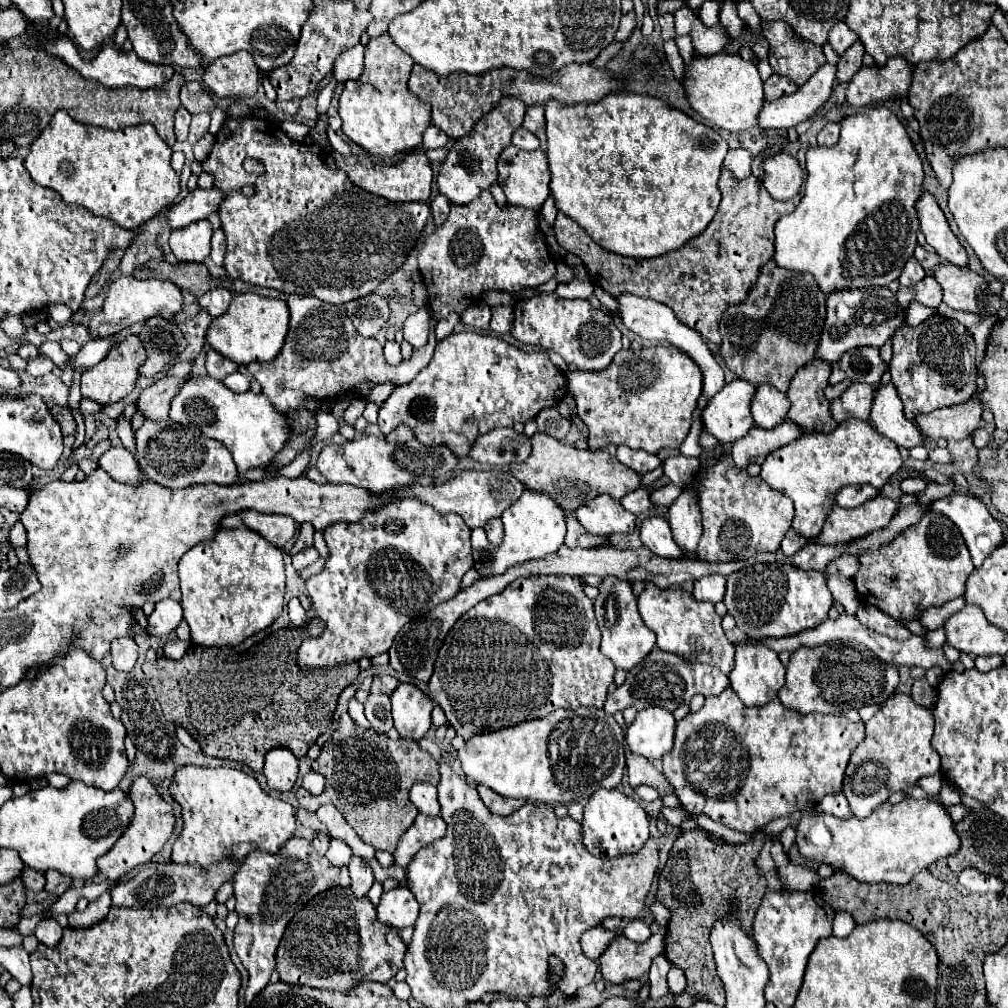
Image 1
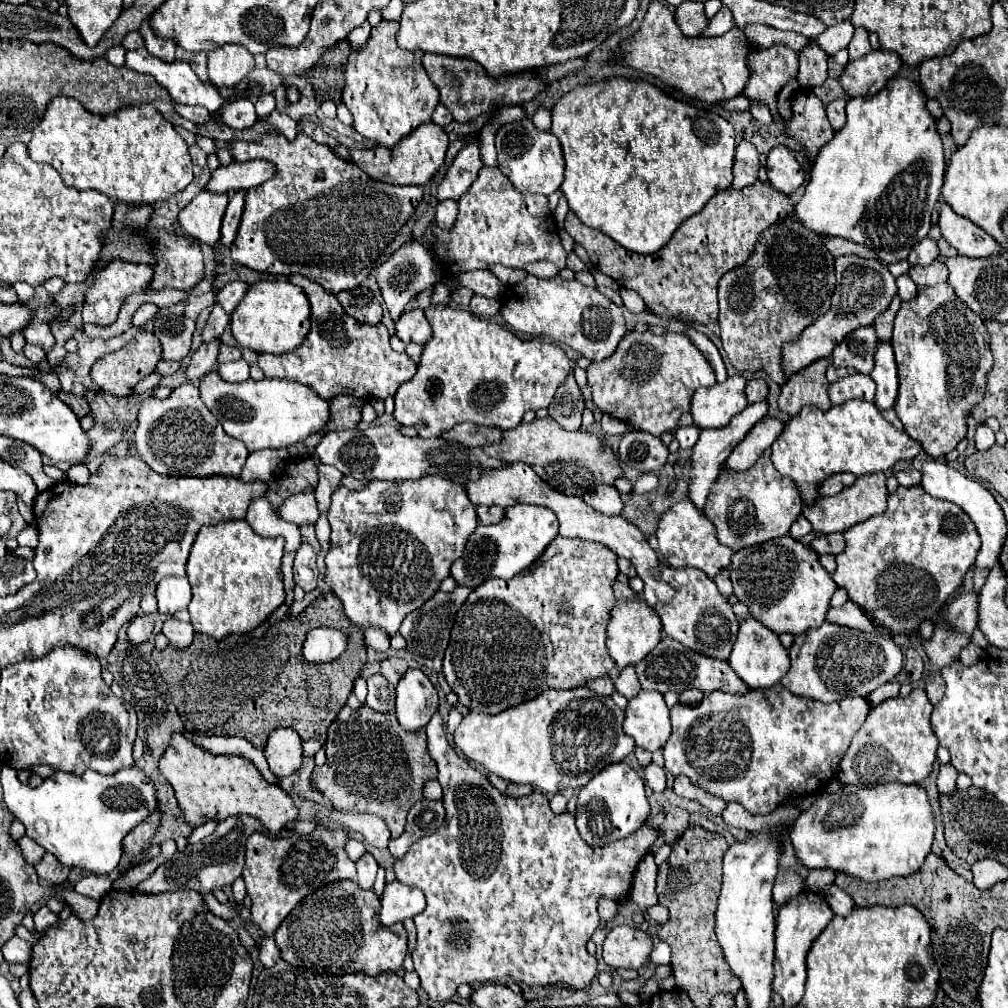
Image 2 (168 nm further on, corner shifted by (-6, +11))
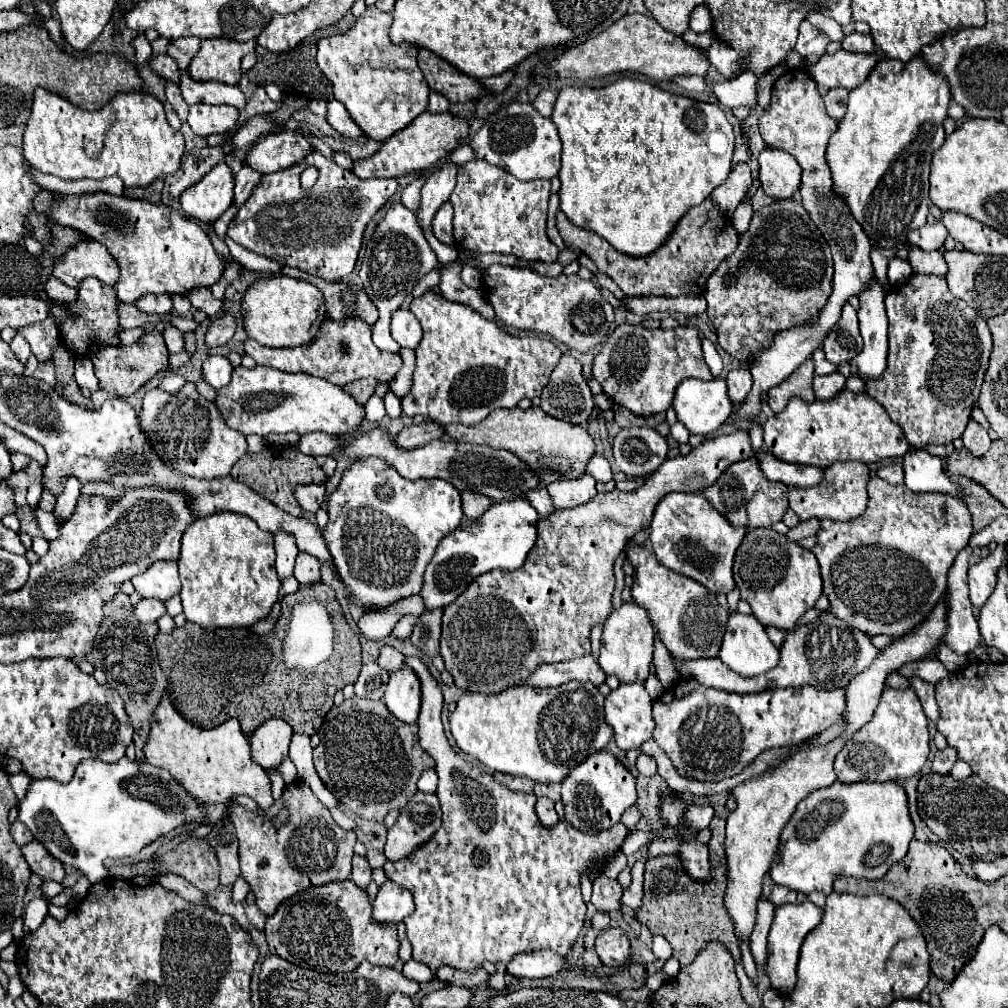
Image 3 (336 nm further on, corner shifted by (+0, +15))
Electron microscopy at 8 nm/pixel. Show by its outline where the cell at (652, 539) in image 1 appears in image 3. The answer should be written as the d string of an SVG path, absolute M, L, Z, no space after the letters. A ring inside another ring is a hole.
M668 494L664 496L650 524L650 542L660 564L684 574L714 594L728 594L734 590L734 554L742 544L748 528L732 526L708 500L704 494Z

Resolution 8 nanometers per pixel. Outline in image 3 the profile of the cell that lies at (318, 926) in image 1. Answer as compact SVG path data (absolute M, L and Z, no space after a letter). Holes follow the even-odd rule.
M352 880L308 888L286 898L278 910L268 916L264 932L270 954L318 972L350 972L358 968L362 960L374 966L394 966L398 962L400 942L396 924L374 922L368 894Z

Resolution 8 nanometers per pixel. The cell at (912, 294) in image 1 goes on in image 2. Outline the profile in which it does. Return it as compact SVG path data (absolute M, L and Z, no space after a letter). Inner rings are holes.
M934 260L930 266L912 266L908 276L918 284L918 286L932 286L948 280L948 268L940 262Z

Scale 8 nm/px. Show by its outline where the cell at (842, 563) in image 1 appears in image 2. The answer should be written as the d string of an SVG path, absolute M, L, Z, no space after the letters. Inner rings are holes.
M834 532L834 534L826 534L822 538L816 538L812 542L814 550L818 554L832 554L832 556L838 556L840 552L844 552L844 536L840 532Z

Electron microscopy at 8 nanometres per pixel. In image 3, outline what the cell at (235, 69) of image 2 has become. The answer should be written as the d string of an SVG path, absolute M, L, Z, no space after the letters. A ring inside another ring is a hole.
M224 38L202 40L200 50L192 58L188 72L192 80L202 82L224 82L224 84L238 84L242 70L240 60L256 48L256 40L248 42L234 42Z

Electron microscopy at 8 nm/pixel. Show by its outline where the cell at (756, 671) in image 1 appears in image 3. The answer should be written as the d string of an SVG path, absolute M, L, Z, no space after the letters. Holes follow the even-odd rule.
M734 612L728 616L726 622L726 632L722 638L722 646L720 646L720 654L718 654L724 664L728 664L734 672L750 678L750 676L758 676L764 674L766 670L772 670L778 664L778 648L768 640L768 634L764 630L764 626L754 618L754 616L744 616L740 612Z

